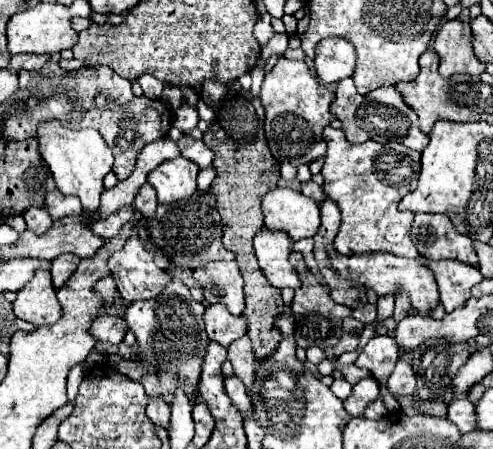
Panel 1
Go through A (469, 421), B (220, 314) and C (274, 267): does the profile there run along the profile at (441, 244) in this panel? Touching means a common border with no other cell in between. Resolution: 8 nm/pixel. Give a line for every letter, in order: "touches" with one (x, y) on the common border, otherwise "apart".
A: apart
B: apart
C: apart

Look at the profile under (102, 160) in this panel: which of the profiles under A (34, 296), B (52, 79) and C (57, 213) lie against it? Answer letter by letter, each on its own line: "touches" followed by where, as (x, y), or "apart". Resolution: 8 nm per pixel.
A: apart
B: touches (81, 127)
C: touches (71, 195)

